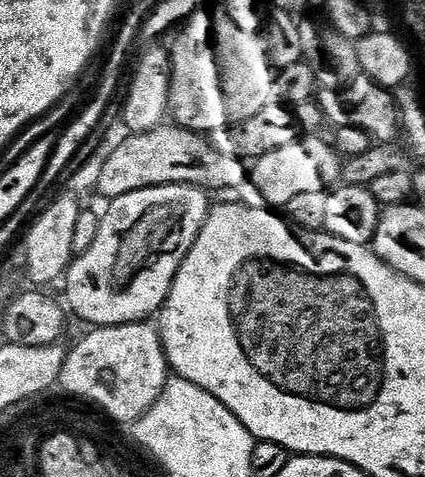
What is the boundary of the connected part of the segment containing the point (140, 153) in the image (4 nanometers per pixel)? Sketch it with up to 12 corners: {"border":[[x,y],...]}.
{"border":[[177,123],[132,133],[96,193],[237,191],[243,162]]}

